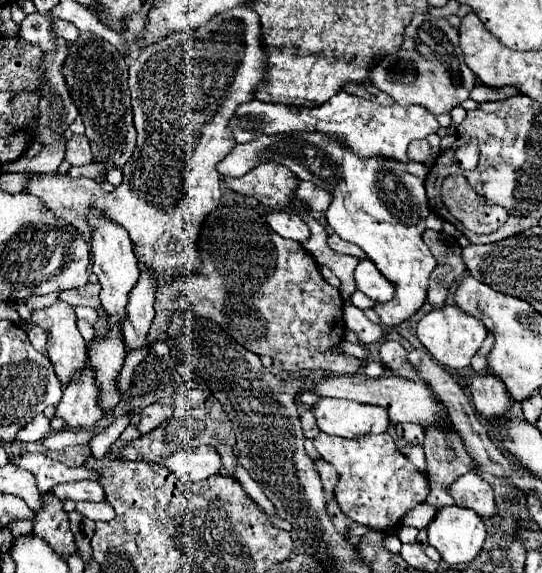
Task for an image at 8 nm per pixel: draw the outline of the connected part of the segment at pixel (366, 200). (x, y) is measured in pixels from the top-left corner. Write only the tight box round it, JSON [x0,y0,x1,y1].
[218,131,436,325]

